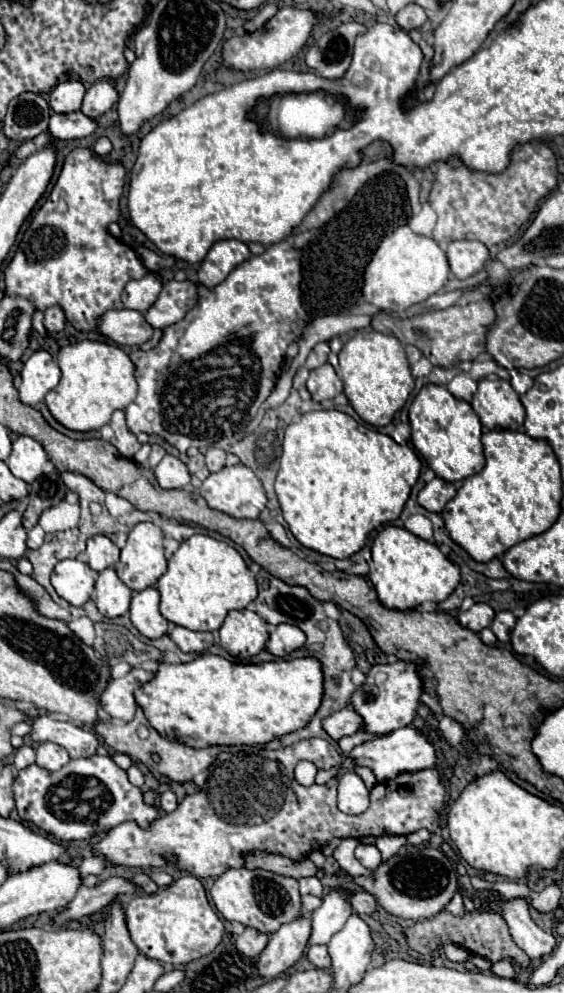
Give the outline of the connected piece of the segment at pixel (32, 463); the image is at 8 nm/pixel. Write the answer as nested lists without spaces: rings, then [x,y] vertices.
[[[18,436],[8,458],[8,468],[16,478],[30,484],[42,474],[42,466],[46,464],[46,460],[48,458],[40,442],[30,436]]]

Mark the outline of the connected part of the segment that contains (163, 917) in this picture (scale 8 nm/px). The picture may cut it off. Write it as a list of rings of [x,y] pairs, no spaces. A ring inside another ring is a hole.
[[[182,876],[168,888],[160,888],[156,894],[138,894],[126,908],[126,926],[136,948],[156,962],[186,964],[212,952],[224,934],[222,920],[208,904],[204,886],[196,876]]]

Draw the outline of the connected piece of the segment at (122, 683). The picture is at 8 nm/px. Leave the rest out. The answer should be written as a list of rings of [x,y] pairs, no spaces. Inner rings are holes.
[[[130,670],[124,678],[110,680],[110,684],[104,688],[104,692],[98,698],[100,708],[110,718],[120,718],[124,722],[130,722],[134,718],[134,712],[136,712],[134,690],[140,688],[150,678],[152,678],[152,672]]]

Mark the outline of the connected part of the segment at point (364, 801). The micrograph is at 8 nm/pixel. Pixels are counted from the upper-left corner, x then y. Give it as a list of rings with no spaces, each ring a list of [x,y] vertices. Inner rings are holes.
[[[346,772],[342,778],[340,778],[340,784],[338,784],[338,808],[344,812],[344,814],[362,814],[366,812],[368,808],[368,796],[370,792],[366,790],[362,778],[354,772]]]

